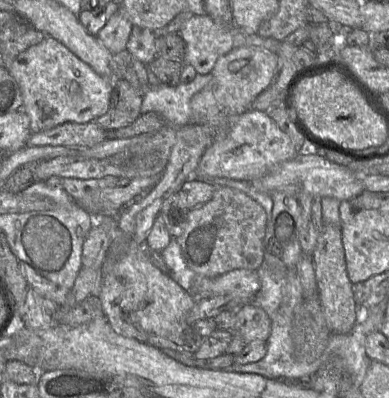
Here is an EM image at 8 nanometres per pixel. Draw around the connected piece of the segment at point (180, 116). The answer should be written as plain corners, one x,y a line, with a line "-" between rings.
149,70
149,89
145,92
141,105
141,114
156,112
167,124
181,127
191,123
191,98
201,91
211,80
211,73
198,74
186,84
169,86
161,83

